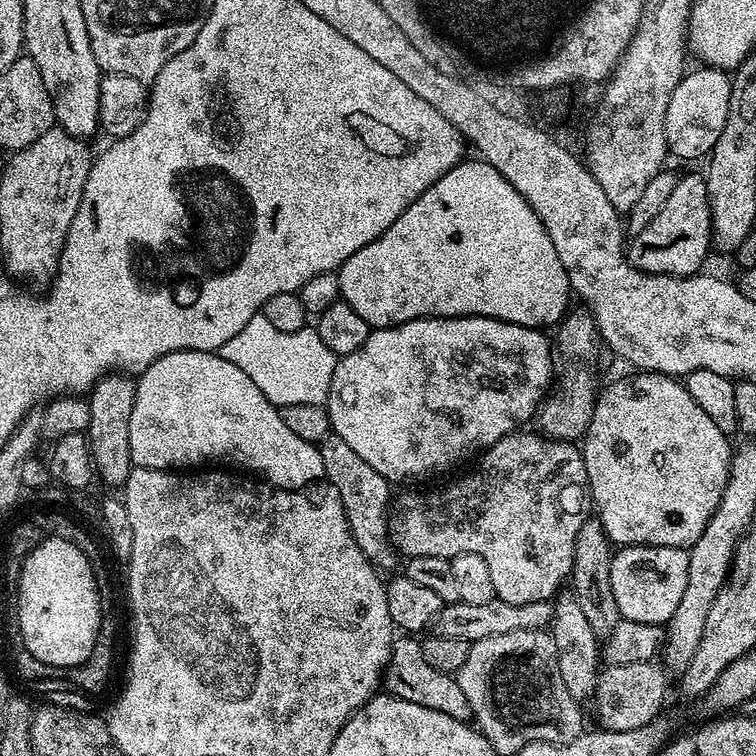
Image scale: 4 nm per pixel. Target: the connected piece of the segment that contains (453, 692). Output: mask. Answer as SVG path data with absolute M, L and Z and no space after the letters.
M404 634L393 639L392 653L384 667L382 684L389 696L397 696L406 702L418 702L418 706L450 714L450 718L458 718L465 722L472 720L470 701L466 699L466 694L462 694L462 686L458 686L455 675L434 670L434 666L430 666L430 662L422 658L420 640L411 635Z

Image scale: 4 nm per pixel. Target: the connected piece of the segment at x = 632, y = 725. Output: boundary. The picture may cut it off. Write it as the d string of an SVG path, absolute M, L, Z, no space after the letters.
M650 660L607 665L596 679L594 705L600 719L599 727L605 732L638 730L638 726L646 726L646 722L655 720L661 715L663 708L660 707L668 696L667 675L669 673L659 663Z

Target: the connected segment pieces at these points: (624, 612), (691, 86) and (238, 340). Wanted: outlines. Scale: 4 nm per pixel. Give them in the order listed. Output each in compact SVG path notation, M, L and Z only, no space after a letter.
M633 544L621 547L613 555L610 562L610 590L614 590L614 602L618 602L621 617L630 622L667 625L674 610L678 610L678 606L682 602L682 594L686 594L687 570L688 554L685 549L655 548L649 544Z
M699 66L685 71L684 77L670 94L670 106L666 106L666 142L668 151L680 160L696 160L707 157L726 126L726 114L730 110L732 82L727 71L711 66Z
M258 314L234 334L234 338L222 342L219 353L226 362L242 370L262 390L262 394L277 408L299 404L323 405L328 399L330 378L336 369L338 357L318 338L315 327L305 326L302 330L287 332L278 330Z

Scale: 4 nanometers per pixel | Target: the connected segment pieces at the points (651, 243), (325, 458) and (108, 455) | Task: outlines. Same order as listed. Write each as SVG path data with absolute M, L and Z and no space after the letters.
M692 172L689 176L681 175L676 181L670 199L662 206L661 212L650 221L650 226L642 230L642 234L631 237L626 248L628 263L638 270L649 272L655 276L695 276L701 271L704 259L708 256L708 248L712 242L712 215L710 214L710 198L708 197L708 182L703 175Z
M334 434L320 441L318 447L322 454L324 480L332 484L342 498L346 522L350 526L354 542L358 542L362 554L373 566L385 570L384 568L390 567L395 562L396 556L398 557L390 535L389 481L385 480L382 474L378 474L378 470L372 469L360 455L354 454L353 448Z
M128 374L106 375L93 386L87 401L90 406L90 426L86 435L95 475L102 483L116 490L123 489L134 466L130 458L130 410L136 401L136 380Z

